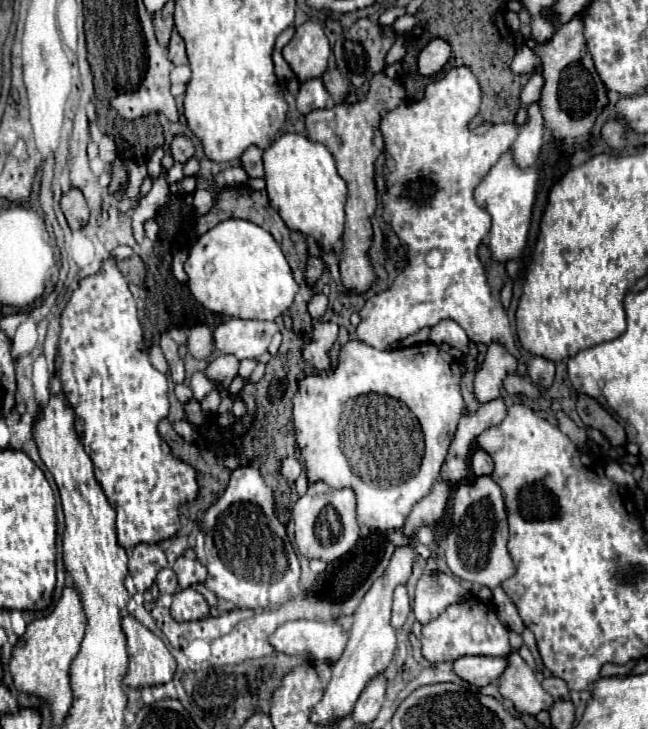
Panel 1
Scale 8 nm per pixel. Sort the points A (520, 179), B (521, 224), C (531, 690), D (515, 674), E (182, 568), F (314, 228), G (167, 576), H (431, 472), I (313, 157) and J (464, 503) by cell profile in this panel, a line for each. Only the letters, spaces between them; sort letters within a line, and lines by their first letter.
A B
C D
E
F I
G
H
J

